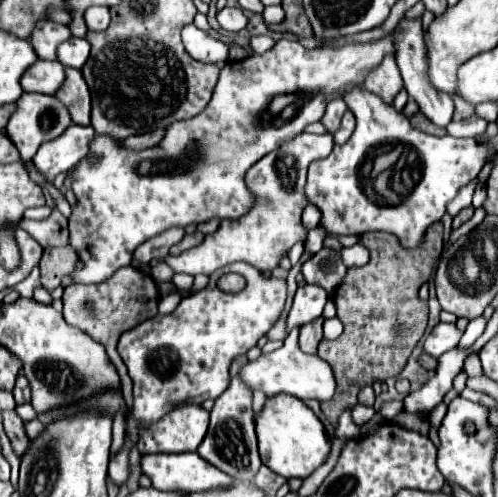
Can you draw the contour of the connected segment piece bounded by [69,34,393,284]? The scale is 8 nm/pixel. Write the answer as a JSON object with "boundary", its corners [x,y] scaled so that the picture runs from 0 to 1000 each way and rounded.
{"boundary":[[[773,72],[765,80],[753,80],[753,85],[733,85],[733,89],[697,89],[689,97],[673,97],[673,101],[657,101],[657,97],[612,97],[608,89],[600,89],[596,80],[588,76],[560,76],[552,85],[552,93],[544,101],[536,101],[532,109],[512,109],[504,117],[492,117],[492,121],[460,121],[448,137],[444,137],[444,149],[440,149],[440,165],[428,181],[428,193],[424,193],[424,205],[416,209],[416,217],[380,237],[380,241],[363,241],[363,245],[347,245],[339,258],[335,258],[335,270],[331,278],[323,282],[323,290],[307,294],[307,298],[295,298],[295,302],[283,302],[283,306],[259,306],[259,302],[247,302],[247,298],[235,298],[235,282],[219,278],[219,274],[203,274],[195,270],[191,282],[183,286],[183,302],[187,310],[199,310],[203,322],[195,330],[179,330],[175,322],[163,322],[163,330],[155,334],[155,342],[147,346],[147,386],[159,402],[159,410],[147,419],[147,431],[139,439],[139,463],[143,463],[143,491],[147,499],[155,503],[159,511],[159,523],[167,527],[167,539],[163,543],[151,543],[143,555],[151,567],[163,567],[163,571],[203,571],[211,567],[215,559],[223,559],[239,539],[247,535],[259,535],[263,531],[263,511],[267,503],[287,491],[291,483],[331,467],[335,459],[376,459],[380,451],[400,451],[400,447],[412,447],[412,443],[424,443],[424,439],[484,439],[488,431],[496,431],[496,423],[504,419],[508,410],[508,398],[504,398],[504,386],[496,386],[496,374],[488,366],[488,354],[496,346],[500,334],[508,334],[516,322],[524,322],[536,306],[548,306],[556,302],[564,290],[588,282],[592,274],[600,274],[616,249],[629,249],[637,241],[645,241],[645,233],[653,229],[653,209],[657,209],[657,197],[673,197],[681,193],[689,181],[713,173],[713,169],[729,169],[733,153],[769,121],[773,109],[789,105],[789,72]]]}

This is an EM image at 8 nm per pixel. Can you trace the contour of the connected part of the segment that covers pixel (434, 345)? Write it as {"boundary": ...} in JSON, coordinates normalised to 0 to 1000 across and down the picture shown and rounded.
{"boundary":[[[882,648],[869,668],[857,676],[853,692],[849,692],[849,704],[857,712],[865,712],[869,720],[882,720],[890,708],[914,700],[926,684],[926,668],[918,664],[914,652],[894,652],[894,648]]]}

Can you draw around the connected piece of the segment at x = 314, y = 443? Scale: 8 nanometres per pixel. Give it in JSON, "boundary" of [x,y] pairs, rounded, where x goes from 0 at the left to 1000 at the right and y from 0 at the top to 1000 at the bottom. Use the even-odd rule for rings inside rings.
{"boundary":[[[588,797],[536,801],[528,825],[512,837],[512,865],[520,881],[520,913],[536,942],[572,962],[624,958],[641,938],[649,938],[665,913],[665,889],[653,873],[645,845],[620,825],[604,805]]]}

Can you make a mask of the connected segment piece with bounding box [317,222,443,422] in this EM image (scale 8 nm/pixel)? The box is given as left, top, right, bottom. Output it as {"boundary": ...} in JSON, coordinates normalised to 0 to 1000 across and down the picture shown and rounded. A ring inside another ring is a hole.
{"boundary":[[[886,447],[861,455],[837,499],[805,499],[805,487],[777,467],[737,467],[725,475],[725,491],[745,503],[733,551],[701,539],[669,592],[677,640],[691,654],[689,672],[677,684],[645,684],[637,708],[641,720],[653,720],[653,728],[665,732],[677,769],[669,801],[645,809],[645,825],[665,849],[673,849],[693,821],[717,813],[717,789],[729,777],[749,773],[757,761],[773,765],[801,757],[809,744],[805,712],[809,736],[817,732],[825,704],[857,656],[857,612],[837,600],[837,588],[845,571],[861,563],[865,531],[886,515],[890,455]],[[765,596],[773,596],[773,620]]]}

